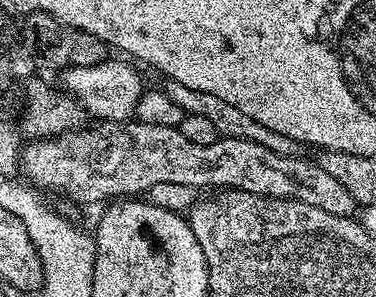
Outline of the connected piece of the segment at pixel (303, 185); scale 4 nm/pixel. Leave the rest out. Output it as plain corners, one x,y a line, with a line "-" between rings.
127,120
99,121
94,125
98,126
87,125
85,128
70,130
66,134
57,134
54,138
27,141
20,150
21,173
26,173
25,177
35,187
43,191
55,190
74,202
106,204
111,200
126,200
131,196
145,195
146,190
152,188
152,184
184,184
195,188
222,186
218,188
223,191
243,190
269,198
291,198
297,202
312,204
312,208
324,208
324,212
333,214
350,216
356,210
352,192
348,192
348,188
344,188
340,180
324,172
324,168
320,168
317,161
310,159
309,162
308,159
302,158
303,156
277,154
272,152
272,148
260,148
260,144
252,144
252,140
232,140
221,136
216,140
216,144
192,144
192,140
187,140
178,127
164,128
164,124
144,124
137,120

